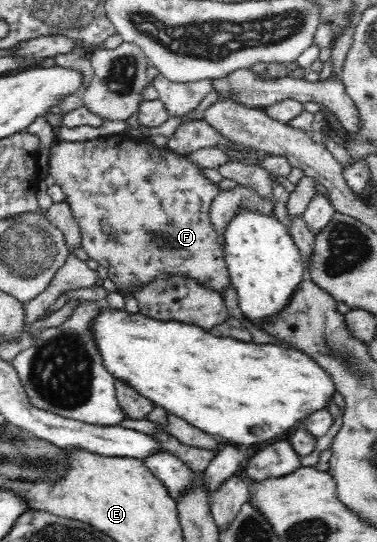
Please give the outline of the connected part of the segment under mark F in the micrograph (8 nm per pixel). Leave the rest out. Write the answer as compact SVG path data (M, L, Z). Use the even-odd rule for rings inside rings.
M115 133L114 135L103 135L94 139L85 141L59 141L52 143L48 156L48 166L50 174L56 180L66 196L66 201L73 211L73 217L76 224L81 230L81 245L83 250L89 255L89 259L93 259L100 266L108 270L108 277L117 286L125 299L130 299L133 292L141 286L151 284L153 280L157 280L157 275L161 273L171 273L171 275L187 275L190 281L195 281L206 288L213 288L216 292L222 294L231 285L230 274L228 273L227 264L224 260L224 252L221 250L222 239L219 233L213 229L209 213L212 200L220 193L217 183L211 183L209 179L203 177L200 166L193 164L188 155L181 155L173 152L168 147L157 147L148 140L131 137L124 133Z

